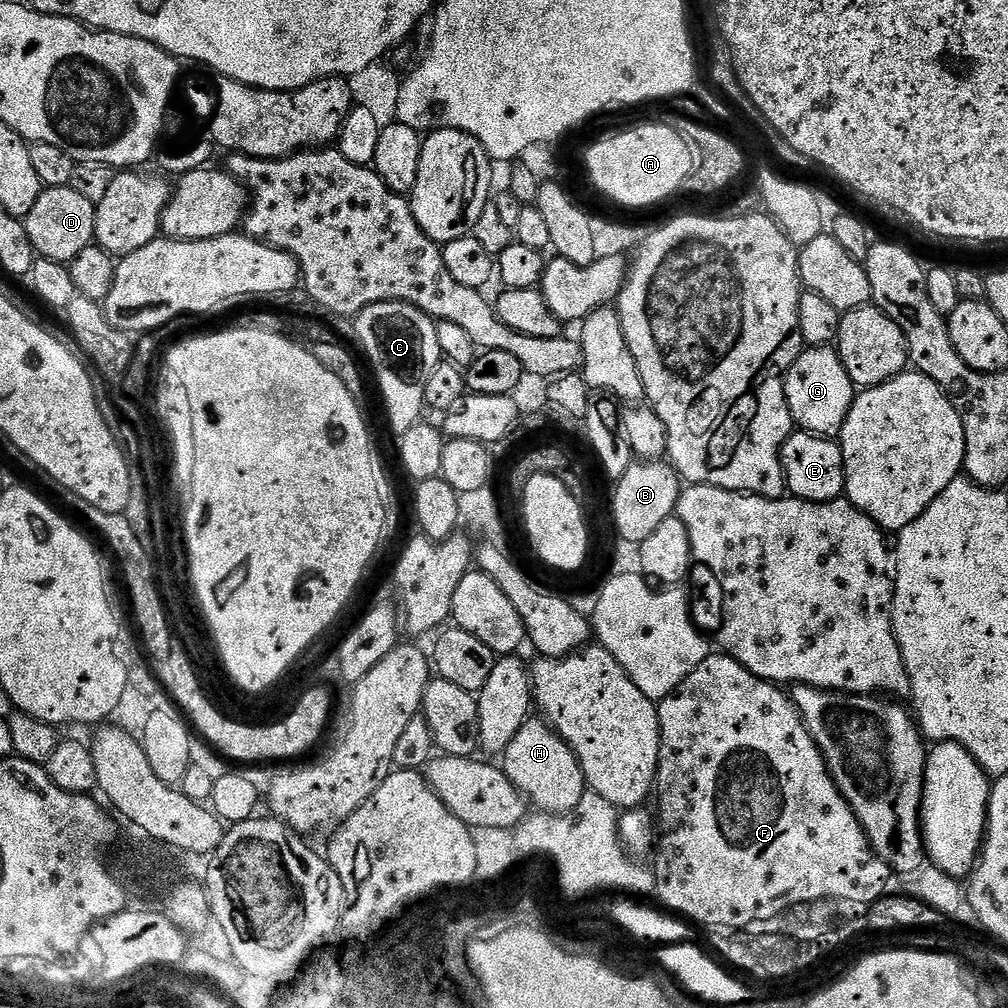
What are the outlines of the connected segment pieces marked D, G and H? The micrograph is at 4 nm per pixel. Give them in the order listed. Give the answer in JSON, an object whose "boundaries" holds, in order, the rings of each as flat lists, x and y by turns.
{"boundaries":[[[70,187,44,188,22,223,37,257,71,265,82,250,93,247,96,239,96,205]],[[805,347,798,359,788,367,784,376,784,393,797,429,814,436,836,438,846,422,846,414,850,414,850,406,856,401,858,389,852,383,850,374,846,374,846,366,842,366,842,358,835,347]],[[529,718,514,734,514,739,502,754,502,767,506,778,521,792,533,809,544,814,572,812,582,802,586,785,576,752,543,719]]]}

